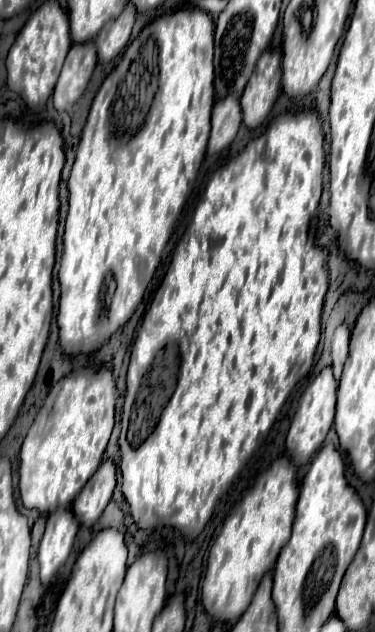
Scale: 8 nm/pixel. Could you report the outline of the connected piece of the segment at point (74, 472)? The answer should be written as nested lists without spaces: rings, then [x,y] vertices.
[[[86,367],[70,373],[50,389],[20,451],[20,497],[24,507],[48,515],[72,505],[100,467],[114,429],[114,407],[116,385],[108,367],[100,371]]]

